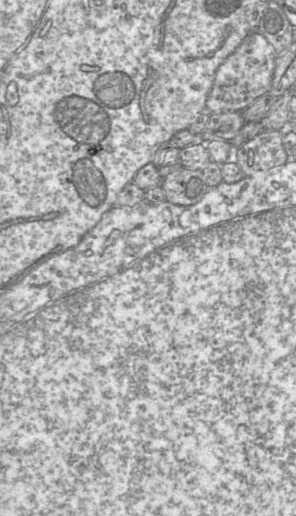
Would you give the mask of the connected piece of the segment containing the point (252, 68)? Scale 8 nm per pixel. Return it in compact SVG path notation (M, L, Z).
M251 32L217 68L205 100L208 113L242 112L259 97L269 94L276 53L259 32Z

